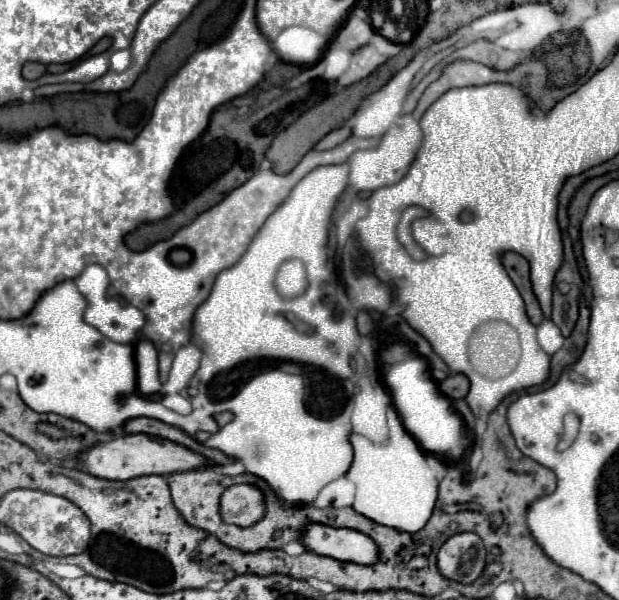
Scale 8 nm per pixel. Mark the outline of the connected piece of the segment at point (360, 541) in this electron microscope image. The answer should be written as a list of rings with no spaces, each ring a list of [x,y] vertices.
[[[312,523],[312,527],[306,527],[302,543],[308,551],[338,561],[350,561],[358,565],[374,565],[380,561],[378,545],[356,529],[334,529]]]

